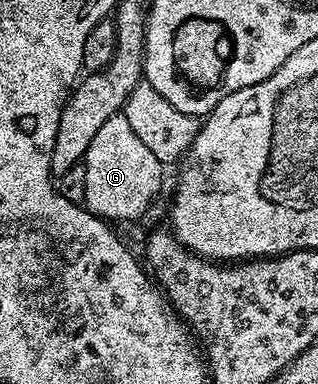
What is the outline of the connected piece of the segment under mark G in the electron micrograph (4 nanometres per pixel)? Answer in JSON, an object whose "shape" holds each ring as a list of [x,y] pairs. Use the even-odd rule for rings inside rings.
{"shape":[[[123,112],[112,115],[92,135],[84,164],[84,207],[107,223],[136,220],[146,209],[146,196],[162,185],[164,164],[132,131]]]}

